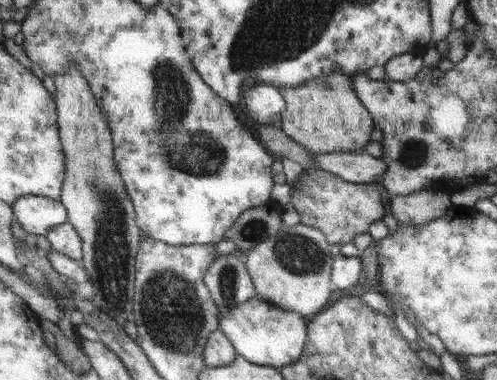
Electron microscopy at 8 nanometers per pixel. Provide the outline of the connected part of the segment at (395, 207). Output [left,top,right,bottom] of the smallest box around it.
[390,191,452,226]

